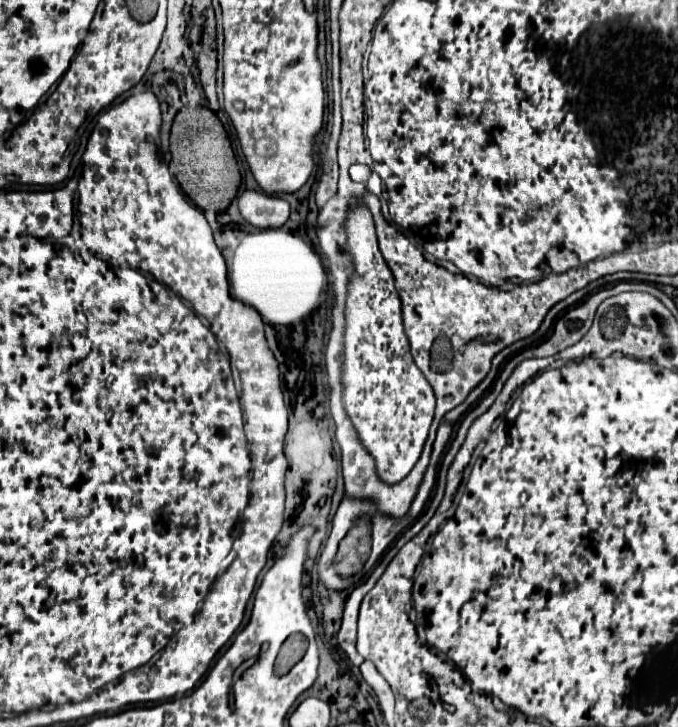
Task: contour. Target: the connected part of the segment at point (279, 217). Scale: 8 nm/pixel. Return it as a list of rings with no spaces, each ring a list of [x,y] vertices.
[[[244,191],[238,197],[238,209],[256,229],[278,229],[290,217],[290,205],[284,199],[262,191]]]

